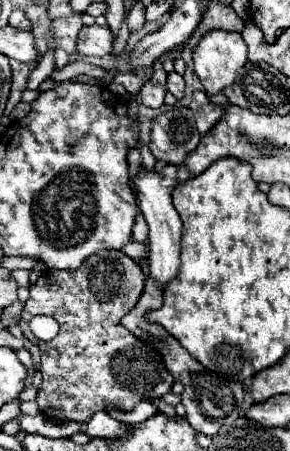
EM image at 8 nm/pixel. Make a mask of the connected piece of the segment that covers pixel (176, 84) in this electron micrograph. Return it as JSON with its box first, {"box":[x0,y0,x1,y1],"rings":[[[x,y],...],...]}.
{"box":[167,72,185,100],"rings":[[[171,72],[167,76],[167,88],[177,100],[181,100],[185,96],[185,80],[183,80],[183,76],[179,76],[177,72]]]}

